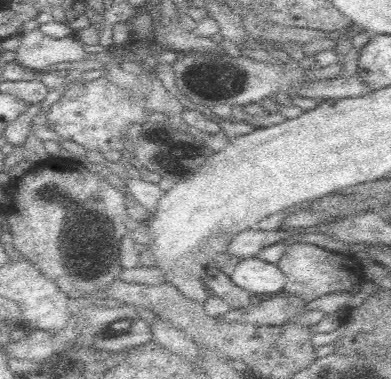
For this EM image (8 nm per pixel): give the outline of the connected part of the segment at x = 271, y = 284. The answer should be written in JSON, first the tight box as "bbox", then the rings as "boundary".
{"bbox":[230,257,287,297],"boundary":[[[256,257],[241,259],[230,277],[236,286],[261,297],[283,291],[287,281],[277,264]]]}

